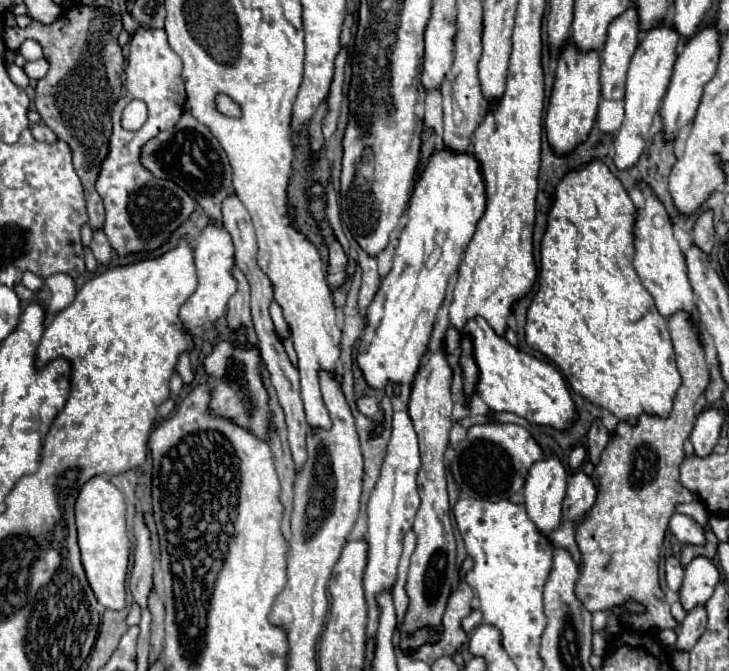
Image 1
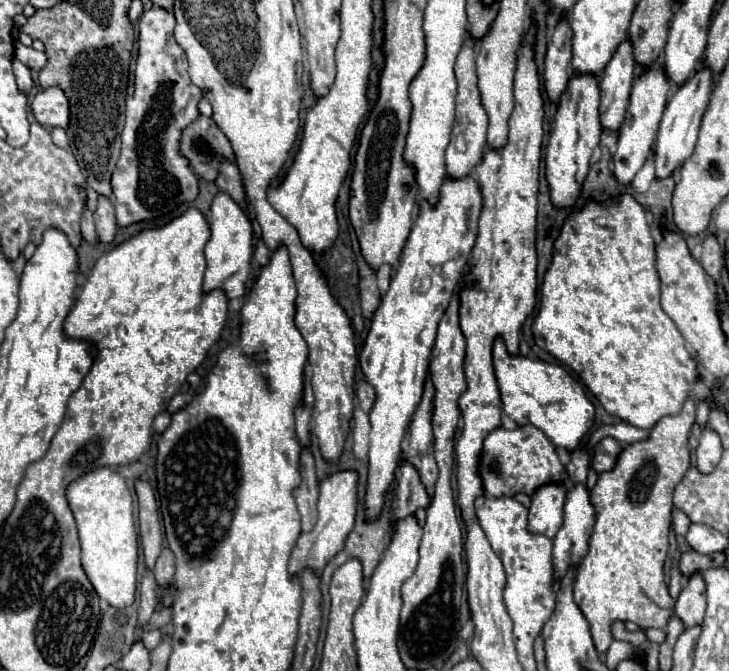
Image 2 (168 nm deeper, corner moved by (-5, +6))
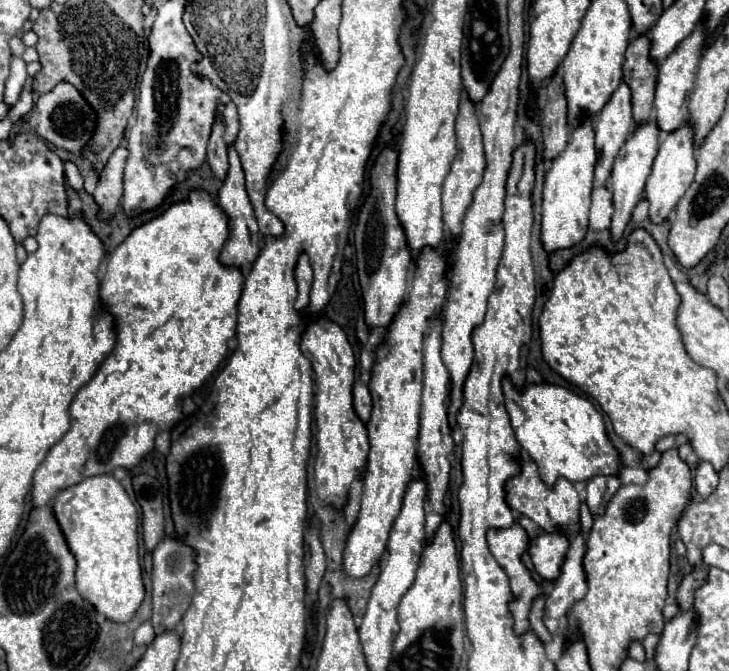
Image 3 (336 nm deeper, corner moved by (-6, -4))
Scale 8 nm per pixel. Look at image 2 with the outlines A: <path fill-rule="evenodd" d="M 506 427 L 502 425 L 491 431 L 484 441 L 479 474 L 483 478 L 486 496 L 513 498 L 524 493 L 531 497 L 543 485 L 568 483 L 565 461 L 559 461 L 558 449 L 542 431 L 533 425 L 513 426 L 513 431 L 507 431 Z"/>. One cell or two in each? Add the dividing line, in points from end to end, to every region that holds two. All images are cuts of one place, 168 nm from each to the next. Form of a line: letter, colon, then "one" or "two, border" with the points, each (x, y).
A: one

